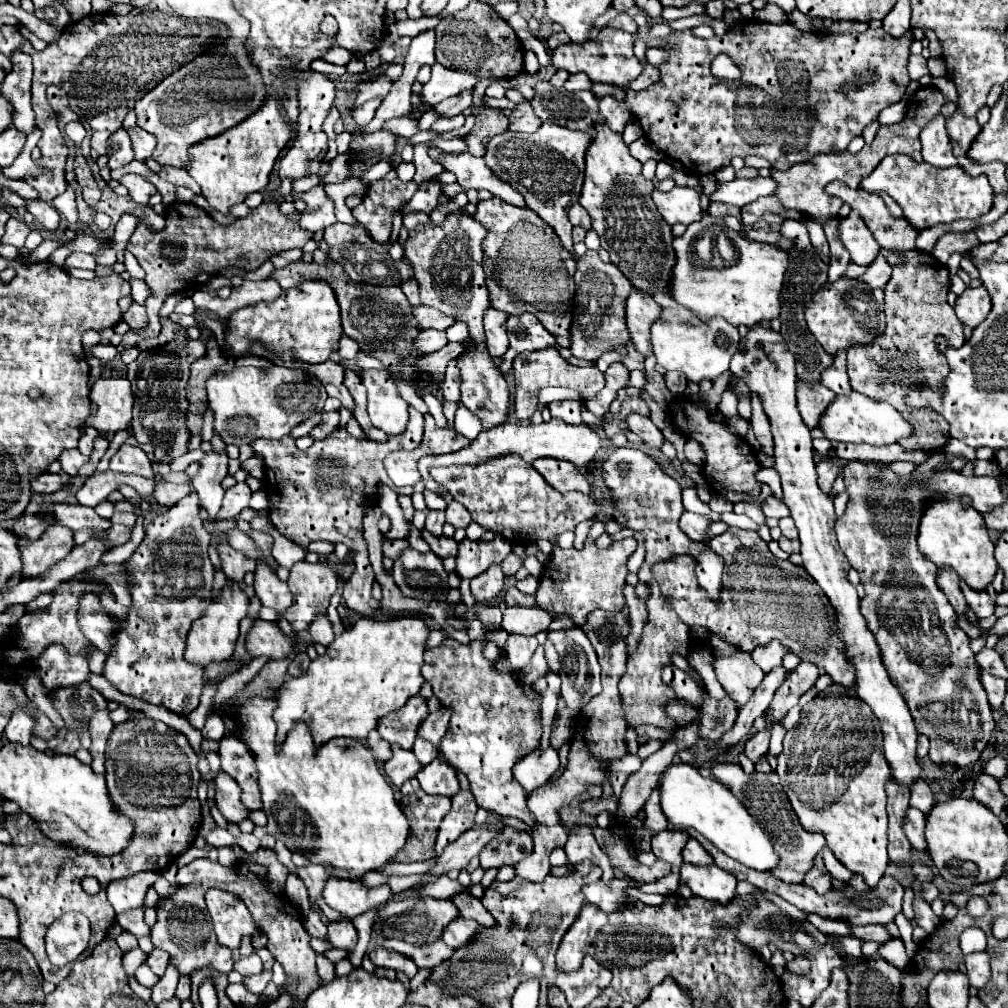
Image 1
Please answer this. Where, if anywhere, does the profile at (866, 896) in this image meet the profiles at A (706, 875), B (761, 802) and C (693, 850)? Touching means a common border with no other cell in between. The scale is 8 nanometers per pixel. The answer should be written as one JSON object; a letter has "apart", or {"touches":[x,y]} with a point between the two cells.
{"A":{"touches":[725,870]},"B":{"touches":[783,880]},"C":{"touches":[703,847]}}

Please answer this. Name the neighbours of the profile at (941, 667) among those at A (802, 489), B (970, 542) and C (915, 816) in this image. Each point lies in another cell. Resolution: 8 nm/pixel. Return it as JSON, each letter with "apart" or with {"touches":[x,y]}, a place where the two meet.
{"A":{"touches":[885,667]},"B":{"touches":[921,516]},"C":"apart"}

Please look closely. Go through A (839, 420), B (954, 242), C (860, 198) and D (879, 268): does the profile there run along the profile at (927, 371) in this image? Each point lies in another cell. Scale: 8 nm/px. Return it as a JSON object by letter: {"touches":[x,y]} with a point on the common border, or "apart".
{"A":{"touches":[894,408]},"B":{"touches":[936,259]},"C":{"touches":[897,253]},"D":{"touches":[888,264]}}

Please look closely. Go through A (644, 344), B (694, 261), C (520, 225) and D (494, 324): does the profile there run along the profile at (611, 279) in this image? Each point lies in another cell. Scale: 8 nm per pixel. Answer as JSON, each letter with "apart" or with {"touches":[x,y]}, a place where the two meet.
{"A":{"touches":[625,315]},"B":"apart","C":{"touches":[572,302]},"D":"apart"}

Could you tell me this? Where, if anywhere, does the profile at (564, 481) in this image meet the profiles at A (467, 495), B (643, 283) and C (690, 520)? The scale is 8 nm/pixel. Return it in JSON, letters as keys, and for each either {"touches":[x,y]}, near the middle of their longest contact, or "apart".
{"A":{"touches":[543,478]},"B":"apart","C":"apart"}

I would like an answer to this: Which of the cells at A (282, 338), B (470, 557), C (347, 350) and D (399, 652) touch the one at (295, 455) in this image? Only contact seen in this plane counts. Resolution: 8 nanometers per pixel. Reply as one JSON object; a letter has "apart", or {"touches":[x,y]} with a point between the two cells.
{"A":"apart","B":"apart","C":"apart","D":{"touches":[369,615]}}

